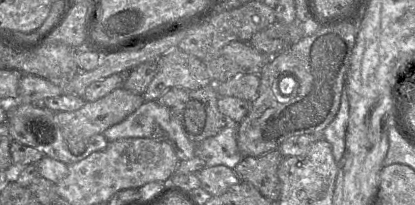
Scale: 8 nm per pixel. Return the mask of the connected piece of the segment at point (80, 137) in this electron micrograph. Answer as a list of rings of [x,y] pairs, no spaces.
[[[119,87],[103,98],[93,102],[86,102],[79,110],[72,112],[56,112],[55,121],[58,124],[70,152],[74,155],[78,155],[84,152],[91,137],[97,134],[103,134],[109,127],[122,122],[138,109],[143,102],[143,95]]]

